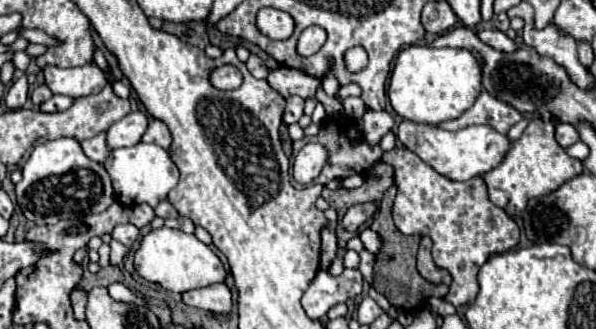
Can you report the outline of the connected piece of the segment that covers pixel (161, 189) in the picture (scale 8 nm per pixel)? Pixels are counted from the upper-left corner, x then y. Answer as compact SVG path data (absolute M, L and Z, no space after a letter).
M137 143L133 147L115 149L109 153L103 167L111 175L117 201L123 203L125 207L141 205L141 203L147 203L149 207L157 207L157 203L167 199L169 191L179 181L179 169L169 157L169 153L163 147L153 143Z

